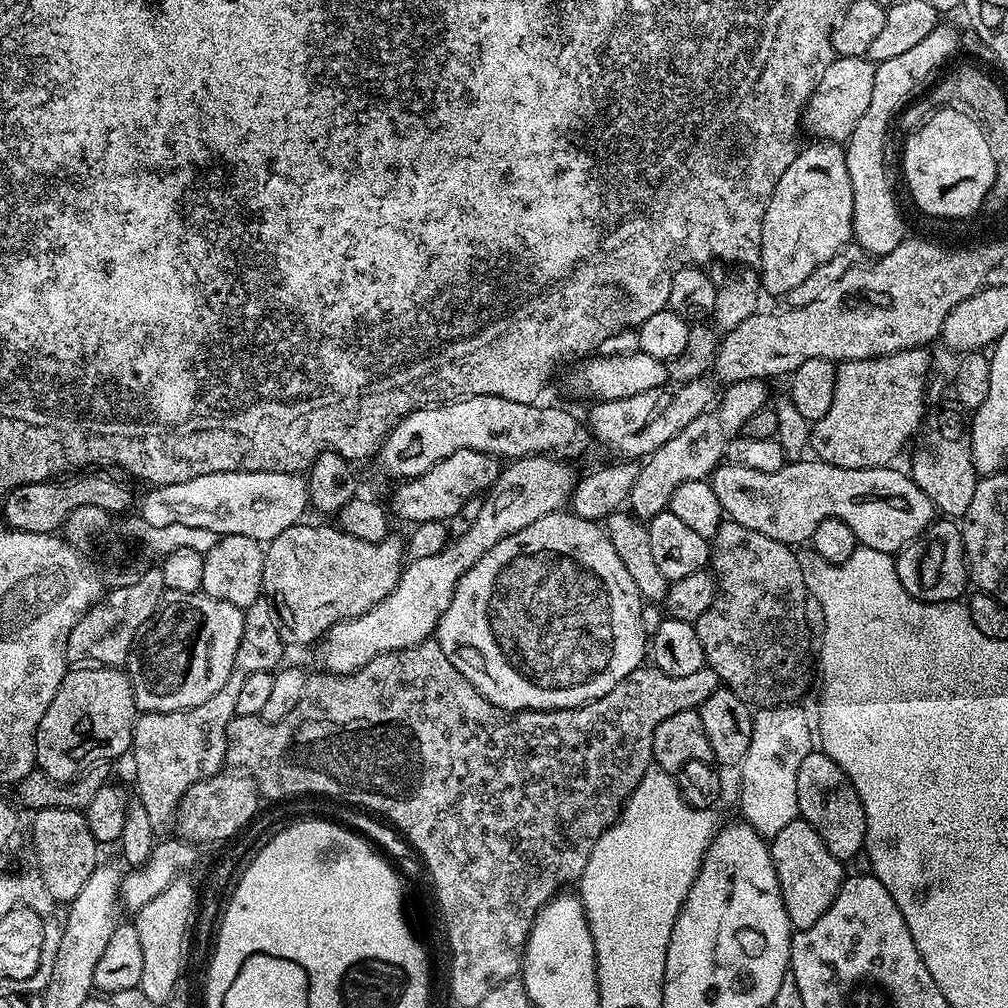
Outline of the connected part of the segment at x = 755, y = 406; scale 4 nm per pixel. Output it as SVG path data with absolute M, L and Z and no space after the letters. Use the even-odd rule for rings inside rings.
M739 380L736 384L728 384L725 392L719 393L713 407L698 414L698 418L694 418L694 422L690 422L690 426L678 430L678 434L674 434L674 438L670 438L670 442L666 442L657 452L653 452L651 456L647 457L640 464L640 473L628 495L627 507L632 515L647 522L657 516L659 512L667 509L674 490L678 490L678 486L682 486L682 482L708 480L715 472L716 465L725 459L728 444L747 429L744 427L747 426L748 419L767 402L768 388L766 385L764 380Z

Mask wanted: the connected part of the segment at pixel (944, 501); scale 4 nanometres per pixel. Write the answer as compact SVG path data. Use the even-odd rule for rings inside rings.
M959 407L936 408L923 418L924 441L912 460L910 475L914 483L930 498L937 513L948 518L962 518L970 498L974 498L974 486L978 473L972 461L972 433L965 413Z

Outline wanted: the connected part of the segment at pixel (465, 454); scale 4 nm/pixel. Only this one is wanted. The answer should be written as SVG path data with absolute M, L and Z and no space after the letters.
M458 450L450 454L450 458L442 458L430 470L426 470L421 476L405 479L396 488L392 496L391 511L401 516L404 520L412 520L413 525L431 520L451 521L462 506L471 496L479 496L487 493L493 482L500 476L501 465L497 457L487 456L485 452L478 450Z

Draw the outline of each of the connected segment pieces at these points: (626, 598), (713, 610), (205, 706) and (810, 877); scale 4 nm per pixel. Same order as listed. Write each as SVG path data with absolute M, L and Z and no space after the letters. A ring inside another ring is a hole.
M557 510L538 518L530 526L518 530L518 534L510 534L502 538L458 582L456 597L450 602L446 614L442 614L440 624L436 627L434 639L442 646L442 654L458 666L460 673L471 682L490 702L508 708L512 712L526 712L529 710L543 710L545 708L578 708L589 700L601 700L618 682L622 682L634 669L641 667L646 656L646 628L640 621L640 604L642 597L638 586L634 586L634 578L626 566L622 566L622 558L614 554L614 546L610 542L607 531L597 521L583 520L571 510Z
M725 519L716 535L711 537L710 540L710 571L716 577L718 595L706 610L706 614L702 614L702 618L698 618L695 622L698 642L702 642L705 665L712 668L714 674L718 674L723 687L728 688L734 694L738 694L738 698L742 698L753 709L776 708L779 704L800 702L800 699L804 696L804 691L811 686L812 680L814 684L814 637L806 626L806 598L809 595L808 588L802 578L802 566L797 549L793 545L783 544L774 538L766 538L766 534L758 534L758 530L746 530L746 526Z
M261 598L253 602L249 608L244 609L244 633L242 640L238 642L238 654L236 655L236 671L214 694L214 698L202 702L202 706L194 706L190 710L181 712L145 712L137 715L136 725L132 731L132 747L130 757L132 764L136 767L136 792L138 803L144 807L146 814L150 814L152 827L163 830L168 823L173 823L180 807L180 801L187 796L189 790L198 782L215 776L217 772L225 767L228 755L228 727L230 722L237 716L238 693L242 690L242 682L245 676L255 672L272 672L281 667L280 659L284 656L285 637L282 635L280 618L276 609L272 607L272 601Z
M802 818L790 822L790 826L782 826L782 830L771 837L770 847L788 921L796 930L814 926L814 922L818 922L818 918L822 918L822 914L830 910L842 882L846 879L845 865L834 858L830 850L826 850L826 842L818 838L818 830L814 830L814 826L810 826Z

